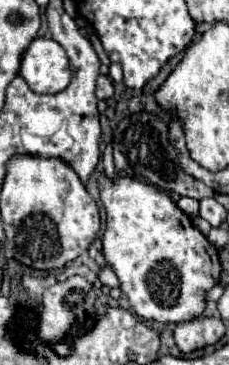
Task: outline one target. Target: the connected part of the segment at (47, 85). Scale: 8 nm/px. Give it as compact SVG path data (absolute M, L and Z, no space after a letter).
M36 37L24 53L20 75L36 93L60 93L72 79L66 51L54 39L42 37Z

